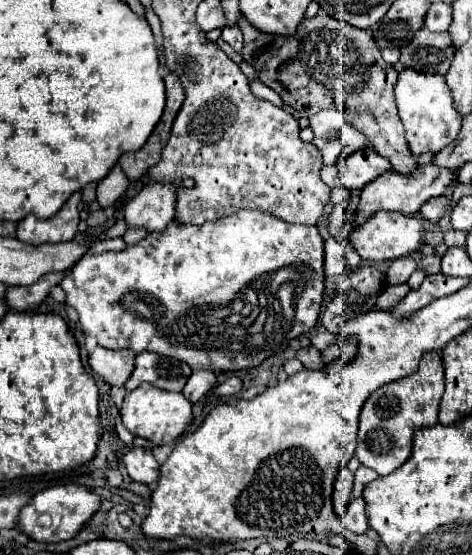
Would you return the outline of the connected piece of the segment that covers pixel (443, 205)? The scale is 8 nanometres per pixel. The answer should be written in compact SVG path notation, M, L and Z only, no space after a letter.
M439 195L439 197L435 197L435 199L429 199L429 201L419 209L419 213L421 213L423 219L427 219L427 221L431 221L431 223L437 223L449 209L451 209L451 199L447 199L445 195Z

